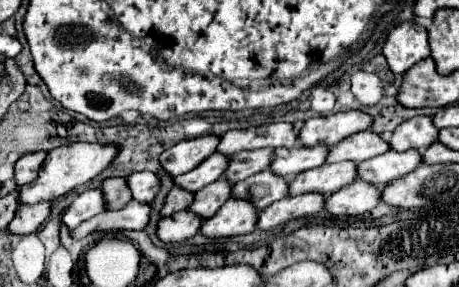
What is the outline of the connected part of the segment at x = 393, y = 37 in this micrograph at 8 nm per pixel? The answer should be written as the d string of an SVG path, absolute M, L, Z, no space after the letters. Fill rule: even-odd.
M416 22L398 24L388 34L382 54L386 56L388 66L396 76L404 74L412 64L430 56L426 28L418 26Z

